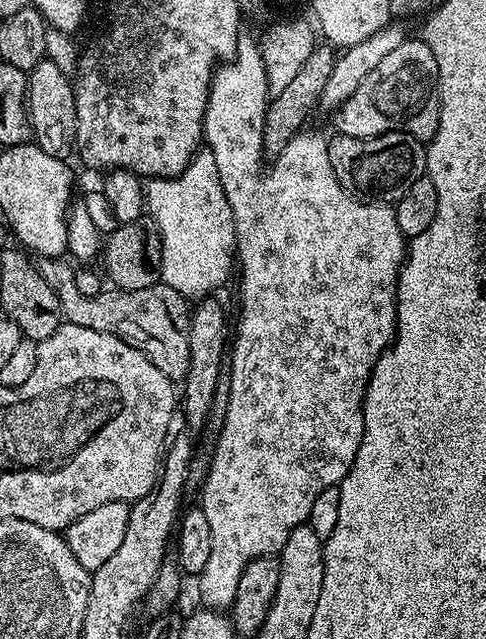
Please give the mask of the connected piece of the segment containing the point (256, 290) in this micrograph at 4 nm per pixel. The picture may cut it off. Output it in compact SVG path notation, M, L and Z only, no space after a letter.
M246 35L239 36L238 49L234 56L219 64L214 70L214 80L210 83L210 98L206 104L206 118L202 124L205 148L209 149L212 159L216 159L216 171L220 175L224 195L232 207L236 261L240 269L242 265L242 310L238 313L238 334L235 337L233 334L232 352L228 357L230 402L222 431L216 437L218 446L210 457L210 472L200 486L202 492L200 507L208 519L208 528L212 530L212 551L208 554L208 564L202 573L197 574L196 581L201 604L215 611L229 610L234 604L236 587L240 583L240 575L244 575L244 567L248 567L248 563L252 563L252 559L257 557L281 554L292 531L309 522L312 503L316 503L316 495L320 495L320 491L341 485L344 475L348 475L356 459L356 451L360 451L360 439L364 435L362 404L366 385L370 381L370 373L374 370L380 354L390 348L390 342L394 339L394 328L398 322L398 276L402 270L402 262L408 256L408 239L400 231L400 223L396 223L394 205L371 203L349 193L332 171L325 136L322 138L320 134L308 131L298 132L271 160L274 162L266 170L262 170L262 157L264 158L262 132L270 96L259 42L254 37L252 39Z

